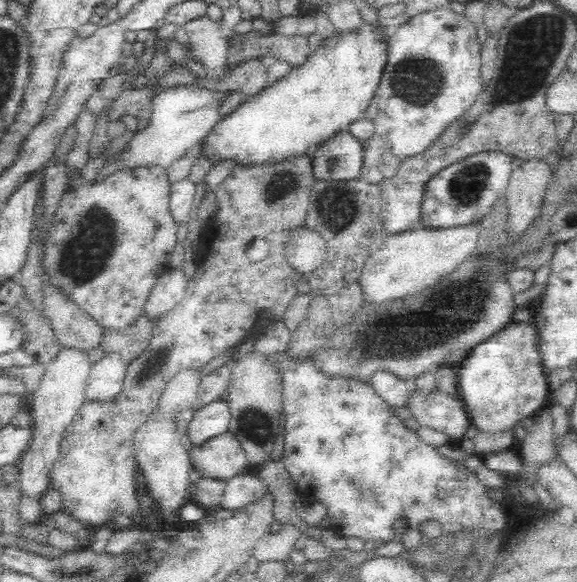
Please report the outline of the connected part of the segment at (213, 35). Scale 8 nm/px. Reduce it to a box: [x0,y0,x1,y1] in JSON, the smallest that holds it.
[181,17,229,81]

